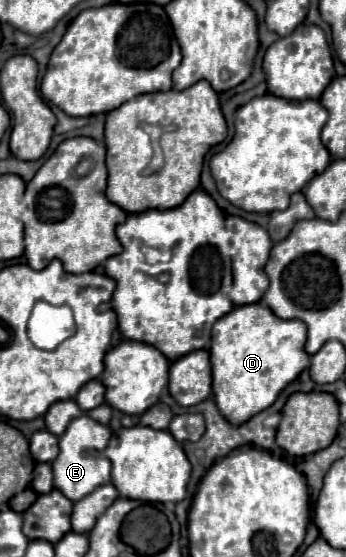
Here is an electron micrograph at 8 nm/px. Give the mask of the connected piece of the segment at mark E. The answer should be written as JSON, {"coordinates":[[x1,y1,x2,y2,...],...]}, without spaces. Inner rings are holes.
{"coordinates":[[82,415,74,419,64,435,60,437,60,455,52,461,54,469,54,487,62,491,70,501,78,501,86,495,90,495,96,487,110,481,110,461,90,455,88,451,104,451,108,441,112,437,112,431,108,425,102,425,88,415]]}

